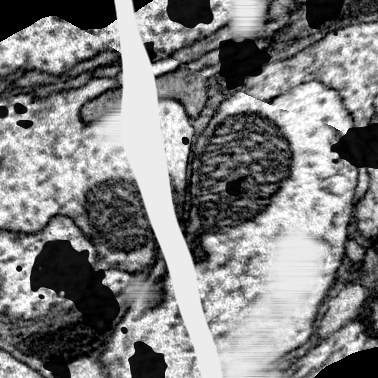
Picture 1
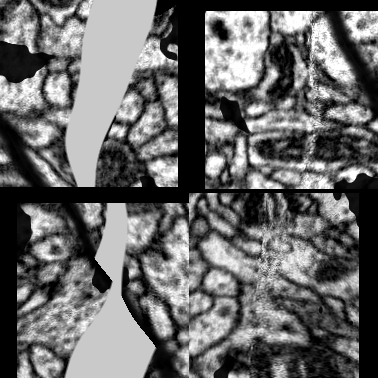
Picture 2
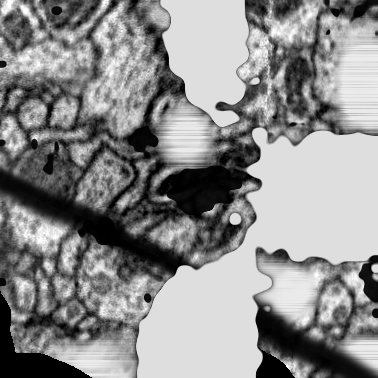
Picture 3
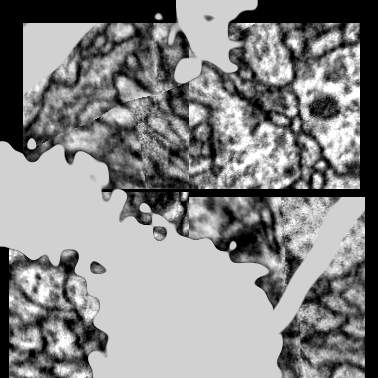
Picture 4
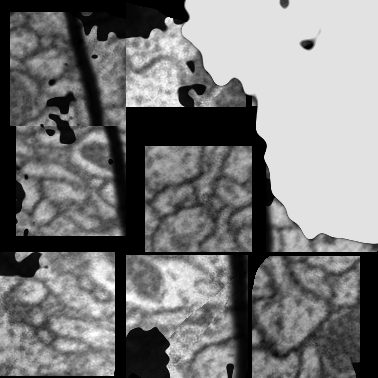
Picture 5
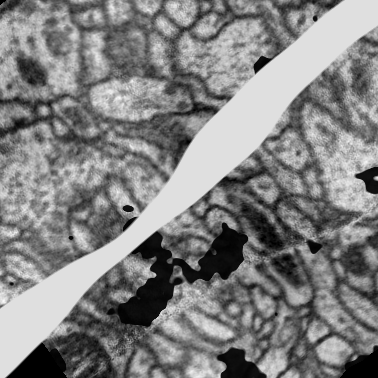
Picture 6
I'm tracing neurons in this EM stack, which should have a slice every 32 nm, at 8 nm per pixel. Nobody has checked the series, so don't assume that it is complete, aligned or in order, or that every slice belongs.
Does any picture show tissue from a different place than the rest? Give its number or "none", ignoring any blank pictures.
1

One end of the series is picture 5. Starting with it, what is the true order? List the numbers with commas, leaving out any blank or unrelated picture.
5, 3, 2, 6, 4

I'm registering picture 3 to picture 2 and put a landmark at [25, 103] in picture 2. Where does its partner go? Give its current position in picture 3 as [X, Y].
[91, 125]

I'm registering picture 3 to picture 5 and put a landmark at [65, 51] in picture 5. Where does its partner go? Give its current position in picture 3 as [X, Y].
[67, 96]

